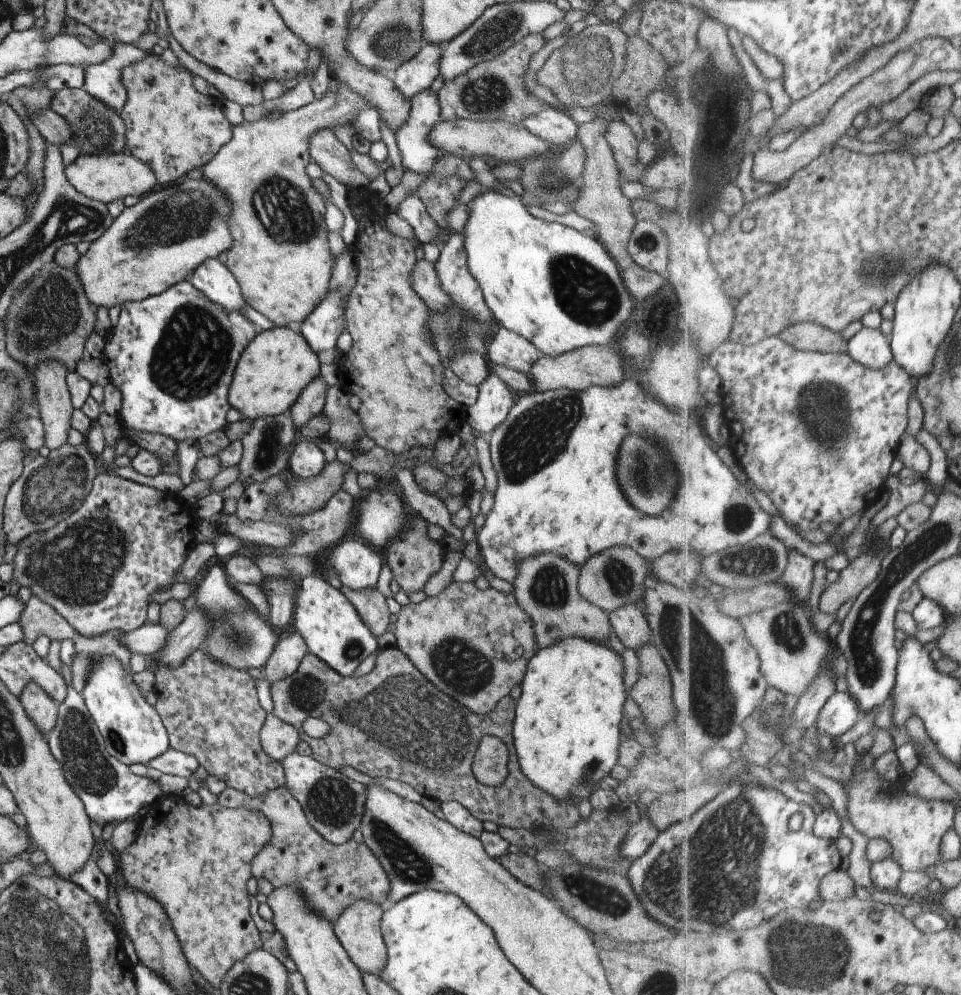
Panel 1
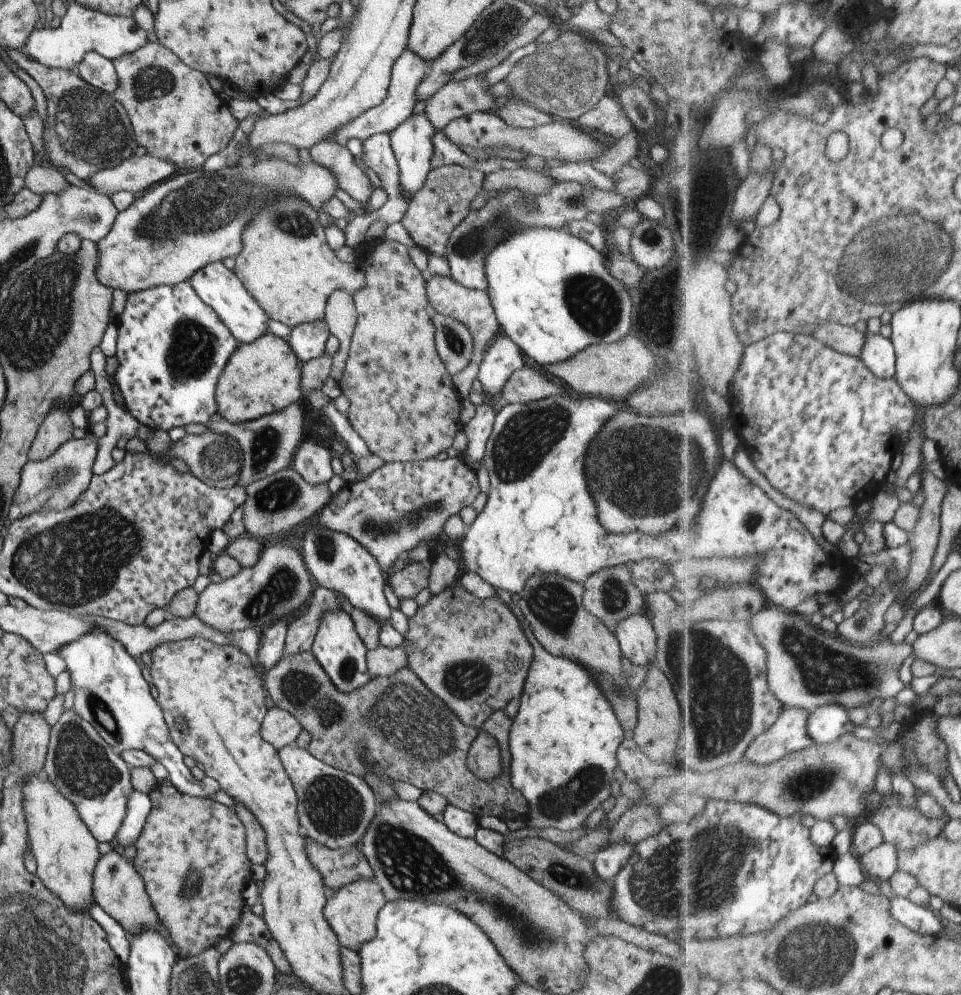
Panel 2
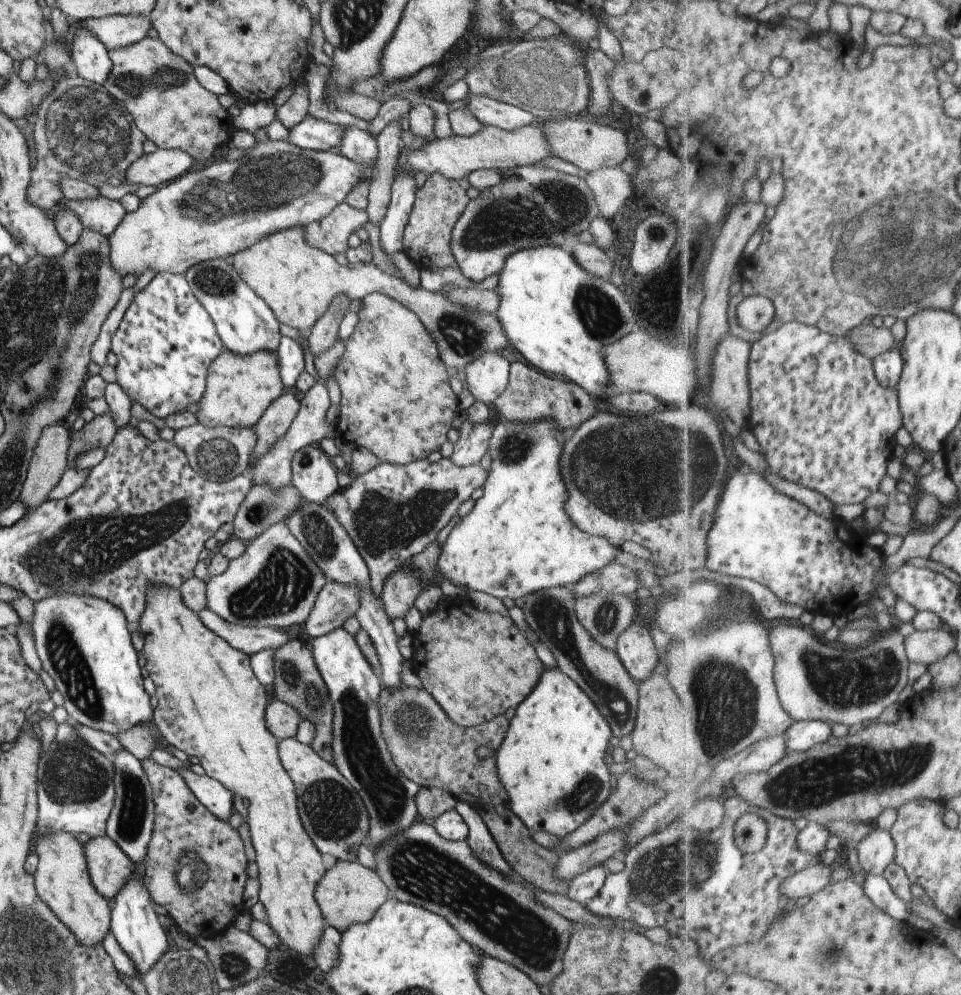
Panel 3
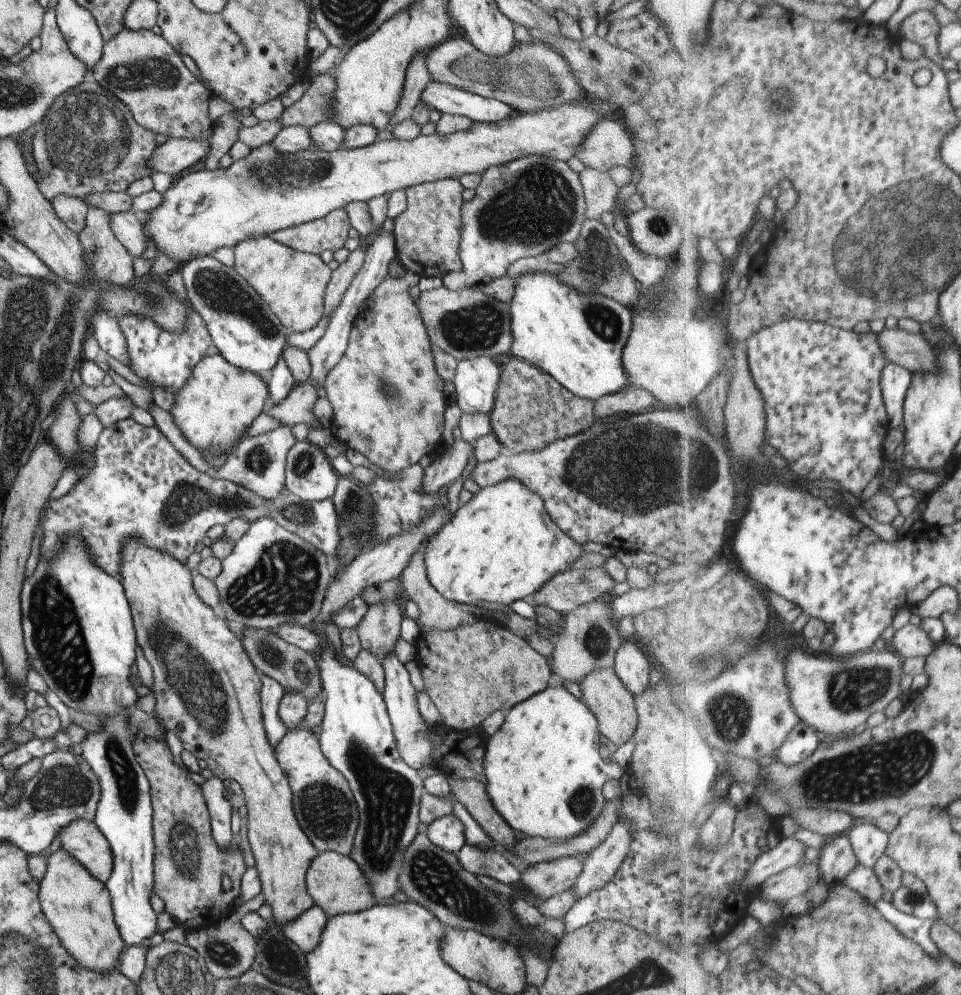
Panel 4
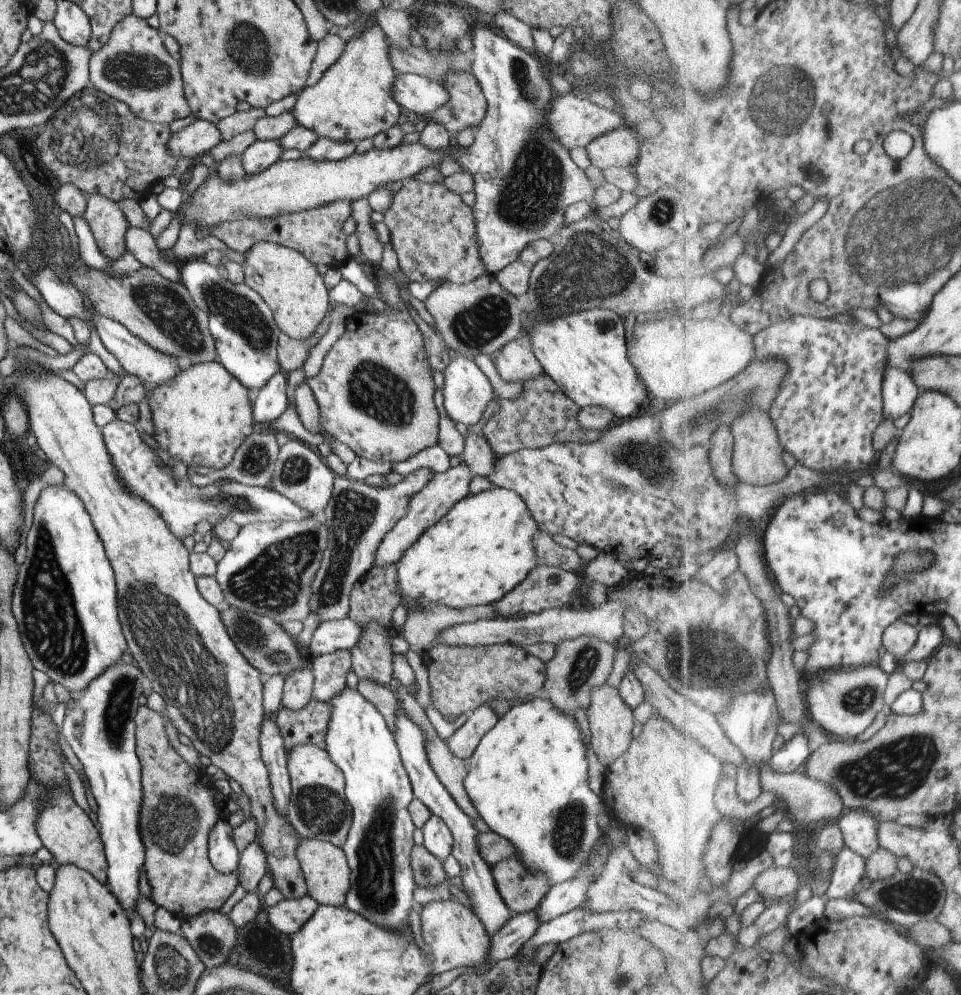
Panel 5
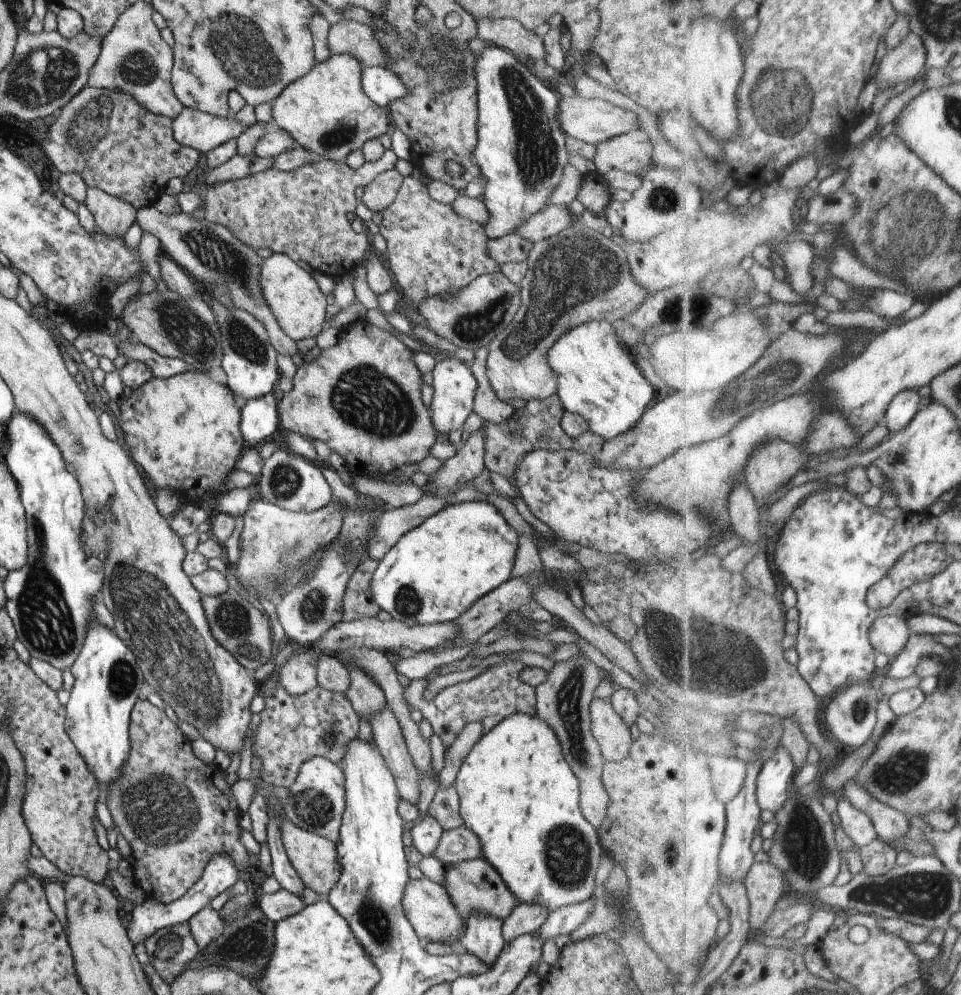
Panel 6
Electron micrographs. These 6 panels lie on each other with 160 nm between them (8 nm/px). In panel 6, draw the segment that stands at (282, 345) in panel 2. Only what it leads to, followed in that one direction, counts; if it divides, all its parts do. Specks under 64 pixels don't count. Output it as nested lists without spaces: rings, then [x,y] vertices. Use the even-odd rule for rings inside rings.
[[[185,371],[166,379],[152,376],[133,389],[131,396],[121,397],[117,405],[121,415],[115,422],[125,435],[131,460],[149,476],[154,490],[167,487],[188,502],[198,504],[213,498],[213,488],[221,486],[224,478],[235,469],[236,458],[245,446],[239,430],[240,408],[235,405],[232,392],[225,383],[215,382],[205,371]]]

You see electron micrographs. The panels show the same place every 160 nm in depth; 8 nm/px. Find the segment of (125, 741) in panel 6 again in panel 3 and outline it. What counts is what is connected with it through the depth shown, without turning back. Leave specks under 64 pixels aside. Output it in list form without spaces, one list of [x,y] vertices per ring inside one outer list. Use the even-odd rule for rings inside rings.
[[[121,750],[109,760],[113,767],[114,799],[106,820],[105,836],[111,839],[134,865],[135,862],[144,863],[146,846],[154,821],[154,804],[148,780],[140,762],[131,753]],[[133,870],[130,879],[110,902],[110,927],[108,930],[134,966],[137,977],[142,977],[150,971],[161,955],[164,955],[172,945],[166,929],[161,927],[155,915],[153,902],[149,898],[147,889],[135,879]]]

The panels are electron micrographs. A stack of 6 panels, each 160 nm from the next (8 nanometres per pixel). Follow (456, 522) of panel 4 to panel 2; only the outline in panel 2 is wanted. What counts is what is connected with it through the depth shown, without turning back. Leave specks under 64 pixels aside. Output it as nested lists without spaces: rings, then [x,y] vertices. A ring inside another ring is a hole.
[[[563,393],[561,396],[547,396],[529,404],[508,404],[494,415],[481,462],[489,478],[487,502],[471,525],[465,527],[458,545],[458,563],[463,573],[475,574],[495,590],[519,594],[524,589],[526,580],[533,574],[553,573],[565,580],[582,584],[587,576],[603,568],[627,565],[640,559],[659,561],[674,558],[683,565],[695,566],[703,559],[733,558],[735,555],[741,558],[751,556],[752,553],[763,556],[763,564],[759,566],[754,582],[767,596],[768,603],[786,611],[793,612],[795,606],[806,600],[833,600],[845,592],[852,573],[855,572],[851,566],[851,558],[842,555],[834,558],[825,553],[815,542],[813,534],[794,514],[777,506],[761,488],[724,458],[703,500],[701,514],[697,516],[697,520],[693,520],[693,524],[677,524],[661,536],[643,536],[641,532],[609,534],[607,530],[603,530],[597,520],[595,502],[585,484],[583,452],[593,436],[597,436],[603,422],[613,418],[619,407],[615,405],[613,400],[609,402],[602,396],[569,398],[569,394]]]

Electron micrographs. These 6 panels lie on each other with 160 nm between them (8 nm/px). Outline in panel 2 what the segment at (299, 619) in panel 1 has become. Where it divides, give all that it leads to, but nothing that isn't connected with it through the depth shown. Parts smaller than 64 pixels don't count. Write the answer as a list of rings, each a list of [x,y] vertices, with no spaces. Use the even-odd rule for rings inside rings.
[[[331,610],[321,616],[315,637],[311,642],[310,652],[327,674],[333,688],[341,694],[349,694],[371,680],[366,668],[367,651],[355,632],[350,616],[343,610]]]

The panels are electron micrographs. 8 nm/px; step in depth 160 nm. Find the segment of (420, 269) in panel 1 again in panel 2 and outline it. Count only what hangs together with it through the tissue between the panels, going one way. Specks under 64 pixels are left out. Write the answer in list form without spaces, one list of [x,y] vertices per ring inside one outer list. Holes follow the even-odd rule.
[[[431,276],[425,280],[425,295],[430,311],[459,320],[469,330],[471,338],[473,338],[469,364],[461,372],[457,372],[457,374],[453,374],[451,377],[453,388],[461,399],[465,399],[468,397],[472,381],[476,379],[479,364],[483,360],[487,345],[499,333],[499,326],[496,322],[493,308],[491,308],[489,296],[487,296],[485,290],[467,289],[461,286],[461,284],[453,282],[451,278],[443,278],[443,276]]]

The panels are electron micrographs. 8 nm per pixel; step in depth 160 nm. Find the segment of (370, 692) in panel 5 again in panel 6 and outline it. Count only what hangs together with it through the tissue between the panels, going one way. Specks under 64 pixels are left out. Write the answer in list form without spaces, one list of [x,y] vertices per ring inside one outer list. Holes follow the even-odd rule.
[[[385,704],[385,707],[370,716],[369,722],[372,740],[378,746],[381,756],[396,780],[400,800],[405,799],[416,805],[419,772],[407,752],[394,712]]]

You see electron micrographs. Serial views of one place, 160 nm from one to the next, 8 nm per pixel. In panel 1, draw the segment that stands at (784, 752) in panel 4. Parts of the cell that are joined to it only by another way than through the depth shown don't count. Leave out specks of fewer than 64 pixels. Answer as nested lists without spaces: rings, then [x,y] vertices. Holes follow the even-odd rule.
[[[835,692],[823,706],[816,729],[826,747],[835,745],[839,736],[851,730],[861,718],[855,701],[850,692]]]

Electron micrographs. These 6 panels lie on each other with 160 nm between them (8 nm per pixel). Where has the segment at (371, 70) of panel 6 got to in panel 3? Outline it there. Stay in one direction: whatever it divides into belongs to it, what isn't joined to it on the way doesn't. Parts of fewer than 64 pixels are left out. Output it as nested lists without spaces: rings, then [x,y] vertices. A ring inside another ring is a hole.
[[[473,95],[467,106],[471,112],[487,127],[497,127],[504,131],[532,125],[537,120],[531,113],[486,95]]]

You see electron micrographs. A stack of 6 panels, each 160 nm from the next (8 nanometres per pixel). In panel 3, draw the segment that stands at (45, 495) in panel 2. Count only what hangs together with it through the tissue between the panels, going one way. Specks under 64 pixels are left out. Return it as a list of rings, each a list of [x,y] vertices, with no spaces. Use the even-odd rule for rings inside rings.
[[[108,411],[103,415],[95,415],[93,420],[83,425],[81,430],[70,432],[66,469],[73,472],[75,459],[79,455],[91,449],[105,448],[115,435],[116,426]]]

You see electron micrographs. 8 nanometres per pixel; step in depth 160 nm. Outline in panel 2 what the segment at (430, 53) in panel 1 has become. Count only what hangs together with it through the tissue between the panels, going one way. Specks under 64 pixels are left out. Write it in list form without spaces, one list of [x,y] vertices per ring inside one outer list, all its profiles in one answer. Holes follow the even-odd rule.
[[[405,48],[393,64],[390,82],[383,102],[377,104],[374,108],[369,108],[364,114],[359,114],[359,116],[353,118],[351,122],[343,124],[341,128],[337,128],[335,134],[325,136],[323,140],[345,146],[351,138],[363,140],[376,133],[390,133],[393,131],[404,119],[410,116],[411,110],[413,110],[413,106],[416,104],[415,96],[413,96],[413,94],[415,94],[415,88],[417,88],[417,84],[426,77],[427,70],[428,62],[423,61],[419,56],[415,56],[413,52]]]

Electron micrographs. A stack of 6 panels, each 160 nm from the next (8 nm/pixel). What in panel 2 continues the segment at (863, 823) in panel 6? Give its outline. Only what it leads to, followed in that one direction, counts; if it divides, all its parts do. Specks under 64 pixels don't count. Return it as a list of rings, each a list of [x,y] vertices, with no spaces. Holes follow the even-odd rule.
[[[884,841],[879,848],[859,854],[864,871],[870,878],[891,881],[898,870],[898,851],[893,844]]]

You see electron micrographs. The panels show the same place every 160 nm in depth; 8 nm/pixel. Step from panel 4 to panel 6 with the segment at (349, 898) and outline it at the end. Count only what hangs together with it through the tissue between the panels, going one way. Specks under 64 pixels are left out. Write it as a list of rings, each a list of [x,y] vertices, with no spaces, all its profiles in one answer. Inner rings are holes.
[[[285,816],[280,826],[280,835],[287,858],[291,866],[295,869],[297,876],[301,879],[303,886],[318,894],[321,898],[326,898],[328,892],[335,886],[340,875],[335,843],[318,834],[300,829]]]

